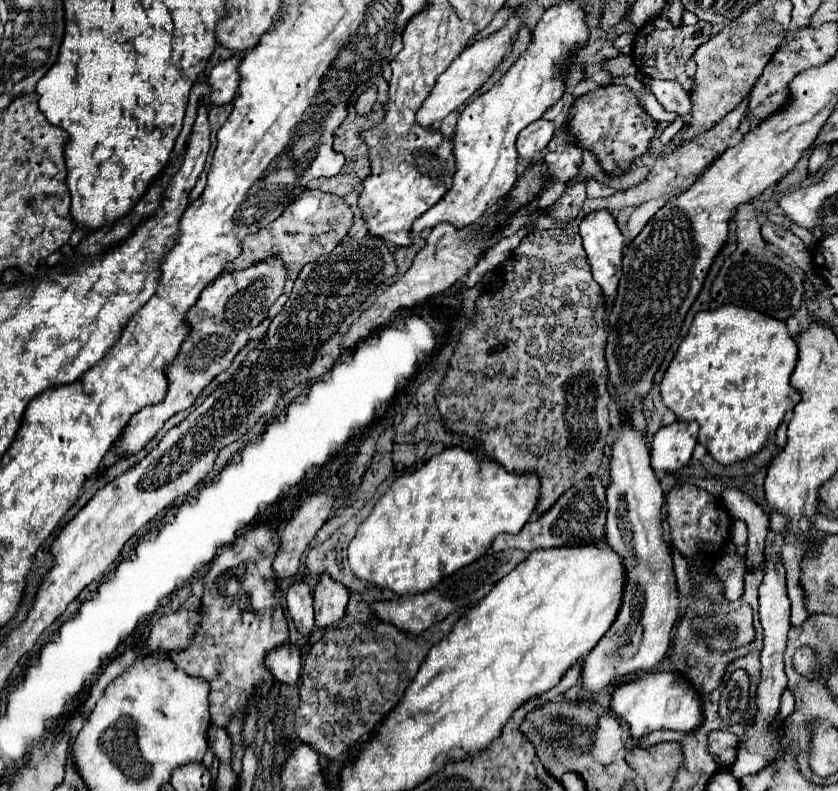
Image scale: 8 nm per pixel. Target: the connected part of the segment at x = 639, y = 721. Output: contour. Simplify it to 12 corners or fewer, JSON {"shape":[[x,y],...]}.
{"shape":[[680,673],[644,675],[612,693],[636,739],[702,723],[700,695]]}

